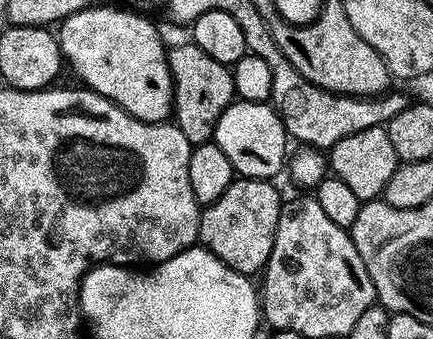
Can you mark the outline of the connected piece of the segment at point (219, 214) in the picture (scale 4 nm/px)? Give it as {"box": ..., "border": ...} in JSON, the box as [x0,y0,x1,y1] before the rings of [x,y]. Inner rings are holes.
{"box":[197,178,283,277],"border":[[[234,178],[227,193],[202,210],[201,224],[197,230],[200,246],[240,275],[253,277],[256,271],[257,274],[264,272],[271,257],[271,245],[275,245],[275,229],[279,225],[283,202],[283,195],[271,184],[268,178]]]}

